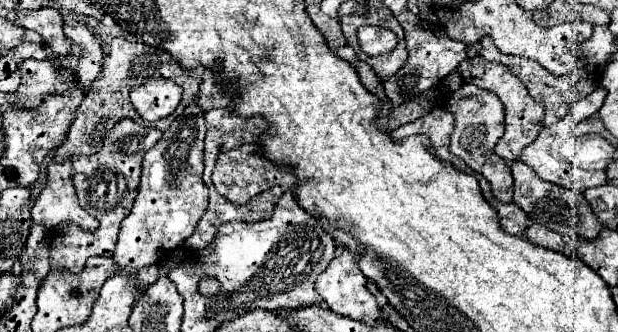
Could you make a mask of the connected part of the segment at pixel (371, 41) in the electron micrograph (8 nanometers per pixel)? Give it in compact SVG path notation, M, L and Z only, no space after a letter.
M361 27L357 31L357 37L359 37L359 47L367 57L389 53L397 45L395 33L383 27Z

